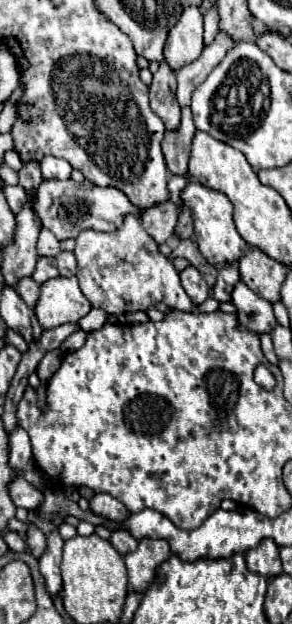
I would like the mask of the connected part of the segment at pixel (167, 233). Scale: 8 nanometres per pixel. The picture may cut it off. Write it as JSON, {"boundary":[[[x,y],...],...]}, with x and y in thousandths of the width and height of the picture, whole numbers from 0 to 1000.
{"boundary":[[[589,322],[534,325],[527,332],[507,332],[486,341],[479,351],[486,351],[486,364],[507,370],[507,377],[534,389],[562,389],[596,373],[603,351],[610,351],[610,335],[603,335],[603,329]]]}

